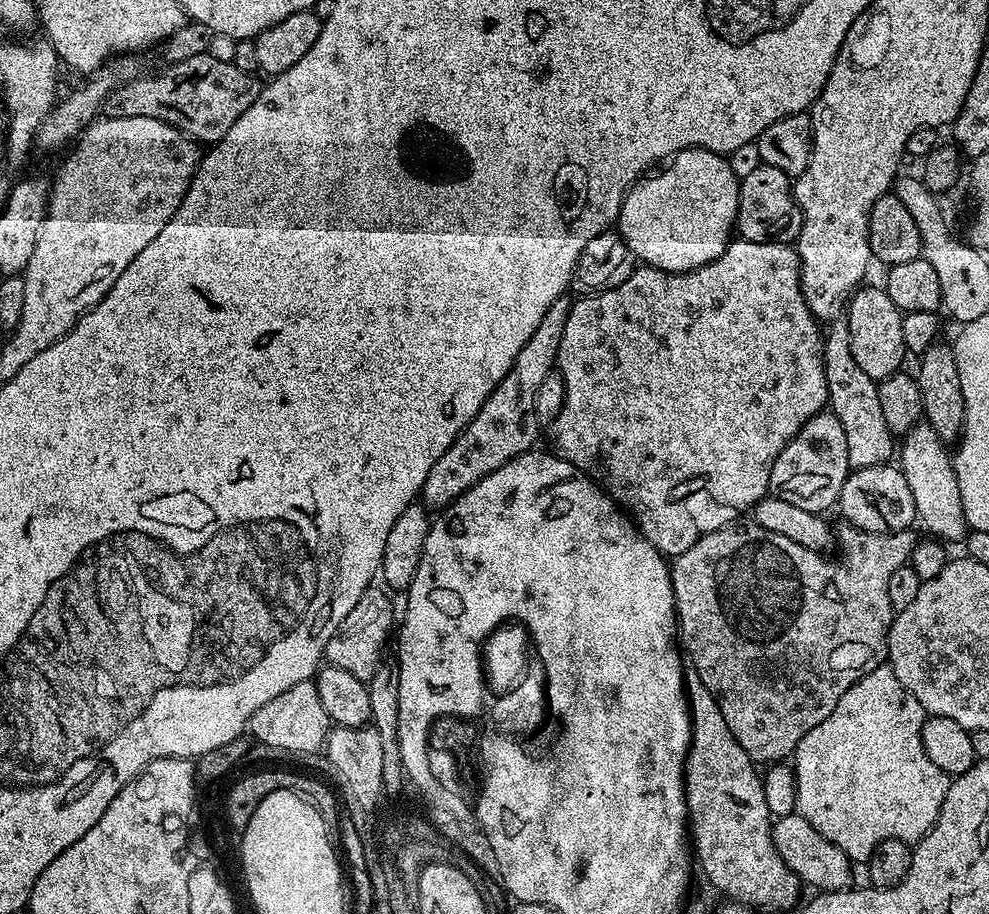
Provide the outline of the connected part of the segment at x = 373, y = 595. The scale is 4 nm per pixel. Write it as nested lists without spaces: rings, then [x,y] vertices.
[[[373,586],[367,588],[362,594],[362,598],[358,598],[354,610],[350,610],[350,614],[346,614],[346,618],[342,618],[342,622],[338,626],[338,630],[334,630],[334,634],[330,638],[330,642],[326,642],[326,650],[324,651],[324,660],[328,664],[338,666],[342,670],[350,670],[350,674],[354,674],[354,678],[369,681],[371,676],[378,670],[382,657],[385,655],[384,643],[388,640],[388,635],[393,635],[394,624],[392,628],[392,600],[387,596],[389,593],[383,587]]]

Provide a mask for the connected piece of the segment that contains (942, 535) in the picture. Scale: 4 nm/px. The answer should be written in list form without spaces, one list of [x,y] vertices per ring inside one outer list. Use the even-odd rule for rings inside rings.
[[[927,422],[915,424],[909,432],[903,433],[902,440],[904,445],[898,448],[898,467],[910,485],[918,524],[928,531],[925,533],[929,537],[941,542],[963,541],[970,529],[962,506],[962,494],[958,494],[956,466],[949,447],[938,438],[936,431]]]

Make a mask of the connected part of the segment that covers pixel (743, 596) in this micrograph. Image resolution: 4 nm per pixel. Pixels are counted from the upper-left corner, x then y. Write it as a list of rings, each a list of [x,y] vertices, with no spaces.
[[[748,522],[741,528],[729,526],[708,532],[690,550],[686,550],[681,556],[671,561],[672,589],[676,599],[676,622],[678,625],[678,640],[683,651],[692,659],[691,671],[702,678],[706,690],[714,694],[714,702],[718,702],[718,710],[722,710],[722,718],[726,718],[726,726],[730,726],[730,734],[738,738],[738,746],[750,754],[750,758],[757,762],[784,762],[795,753],[798,742],[818,726],[818,722],[826,722],[830,714],[834,714],[834,706],[850,690],[850,686],[857,684],[866,674],[885,667],[888,659],[888,635],[894,619],[894,613],[890,606],[890,574],[898,570],[903,564],[912,559],[912,551],[916,545],[918,536],[912,528],[903,528],[900,532],[889,532],[886,537],[888,543],[888,560],[868,549],[869,537],[864,534],[852,534],[844,540],[844,564],[836,560],[827,560],[827,555],[810,550],[806,546],[798,546],[798,542],[790,542],[782,534],[774,534],[774,530],[759,528],[754,522]]]

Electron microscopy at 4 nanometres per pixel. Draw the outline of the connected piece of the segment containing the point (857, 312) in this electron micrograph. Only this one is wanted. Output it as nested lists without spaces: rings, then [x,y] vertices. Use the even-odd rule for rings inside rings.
[[[861,286],[852,293],[846,304],[846,319],[850,330],[850,351],[854,354],[854,362],[865,374],[877,382],[893,376],[905,367],[906,349],[902,338],[902,322],[904,317],[890,302],[883,287],[867,288]]]

